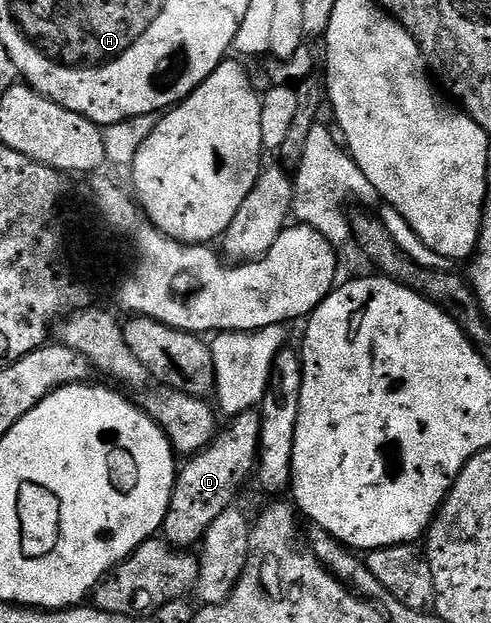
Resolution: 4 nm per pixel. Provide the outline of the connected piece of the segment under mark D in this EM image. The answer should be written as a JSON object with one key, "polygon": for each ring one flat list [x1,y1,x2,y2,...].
{"polygon":[[251,409,242,414,232,415,228,422,229,427,226,430,224,427,204,450,192,455,186,461,189,463,186,466,184,463,177,471,177,487,173,490,163,527,164,541,176,549,188,551,190,548,196,547,204,538,207,528,211,526,215,516,221,516,225,510,234,505,233,497,236,496,237,489,248,478,250,481,251,475,254,473,257,464,257,449,261,443,260,413,256,409]]}

